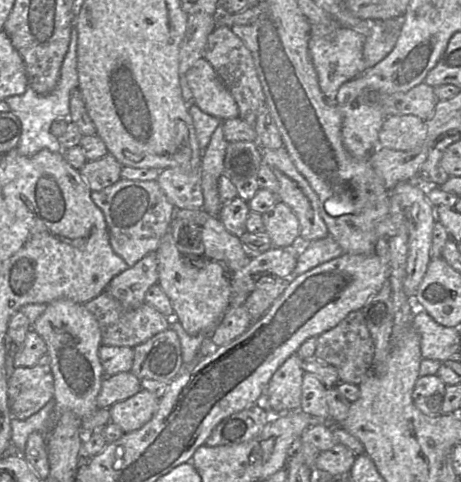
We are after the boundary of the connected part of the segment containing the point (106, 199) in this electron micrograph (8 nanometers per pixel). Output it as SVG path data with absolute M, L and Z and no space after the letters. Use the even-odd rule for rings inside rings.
M121 178L100 191L91 191L91 198L103 212L113 251L127 263L129 268L147 254L156 251L161 238L170 228L176 211L156 180Z

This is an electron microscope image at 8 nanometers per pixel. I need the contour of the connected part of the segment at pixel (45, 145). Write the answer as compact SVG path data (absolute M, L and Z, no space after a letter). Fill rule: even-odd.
M72 21L72 30L71 37L68 46L68 50L64 56L61 68L58 83L55 89L48 95L38 95L32 89L27 88L22 95L9 96L4 99L4 101L10 107L10 111L13 112L21 123L21 136L19 142L16 146L16 150L23 156L33 156L42 149L48 149L52 152L61 152L61 146L58 142L56 136L52 135L50 132L50 127L52 123L56 120L67 119L70 114L70 98L74 89L78 87L78 72L77 72L77 30L73 26Z

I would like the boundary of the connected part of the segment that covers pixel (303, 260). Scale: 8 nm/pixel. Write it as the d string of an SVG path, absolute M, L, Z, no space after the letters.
M329 234L325 238L307 243L297 254L297 263L291 278L304 274L312 268L343 254L343 249Z

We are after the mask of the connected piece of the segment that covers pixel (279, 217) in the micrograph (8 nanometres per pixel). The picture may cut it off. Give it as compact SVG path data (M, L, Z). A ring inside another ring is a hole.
M278 201L271 210L261 215L273 247L286 248L300 242L298 218L285 203Z

